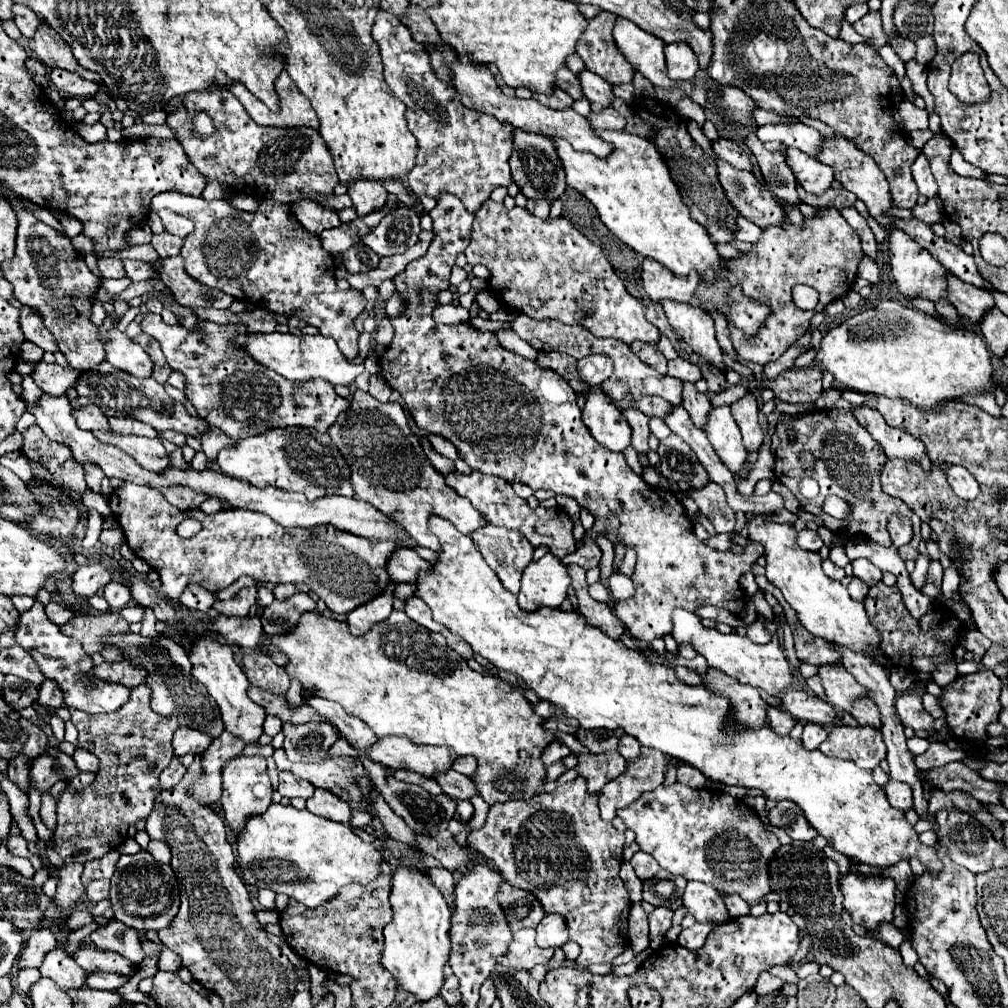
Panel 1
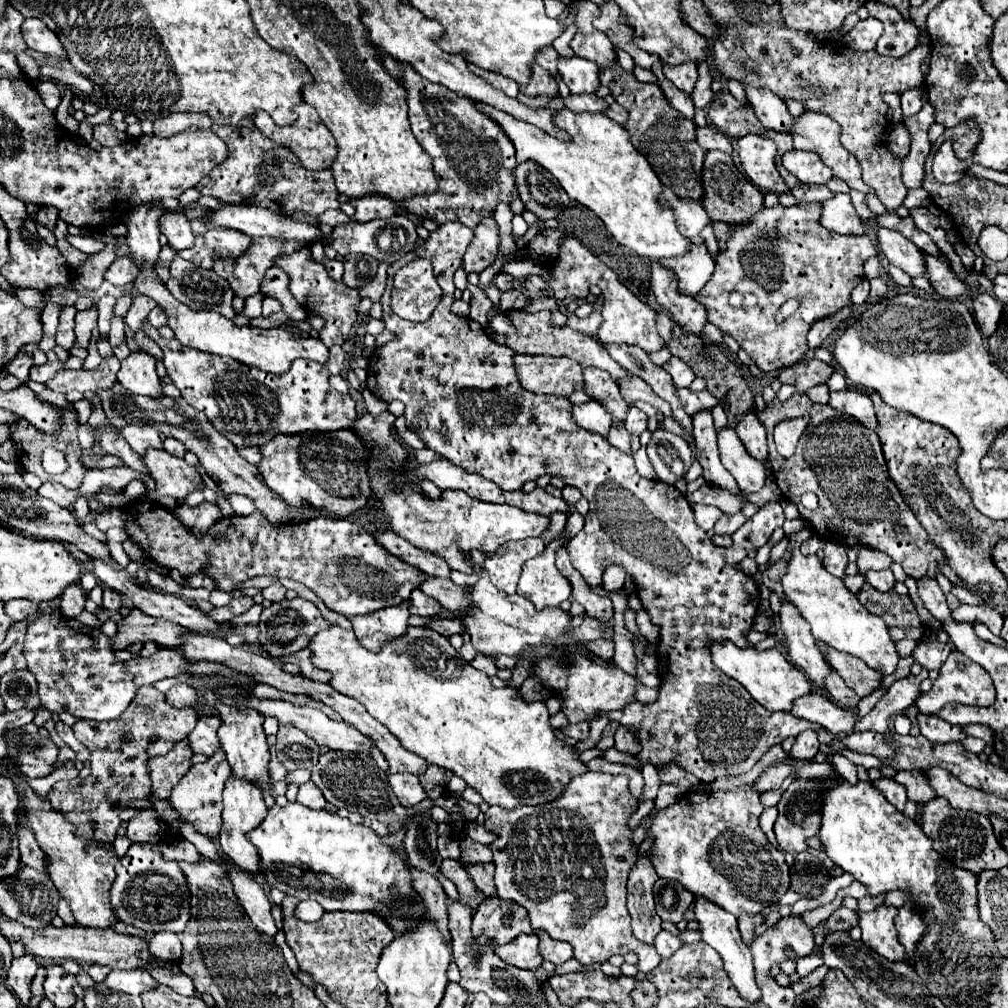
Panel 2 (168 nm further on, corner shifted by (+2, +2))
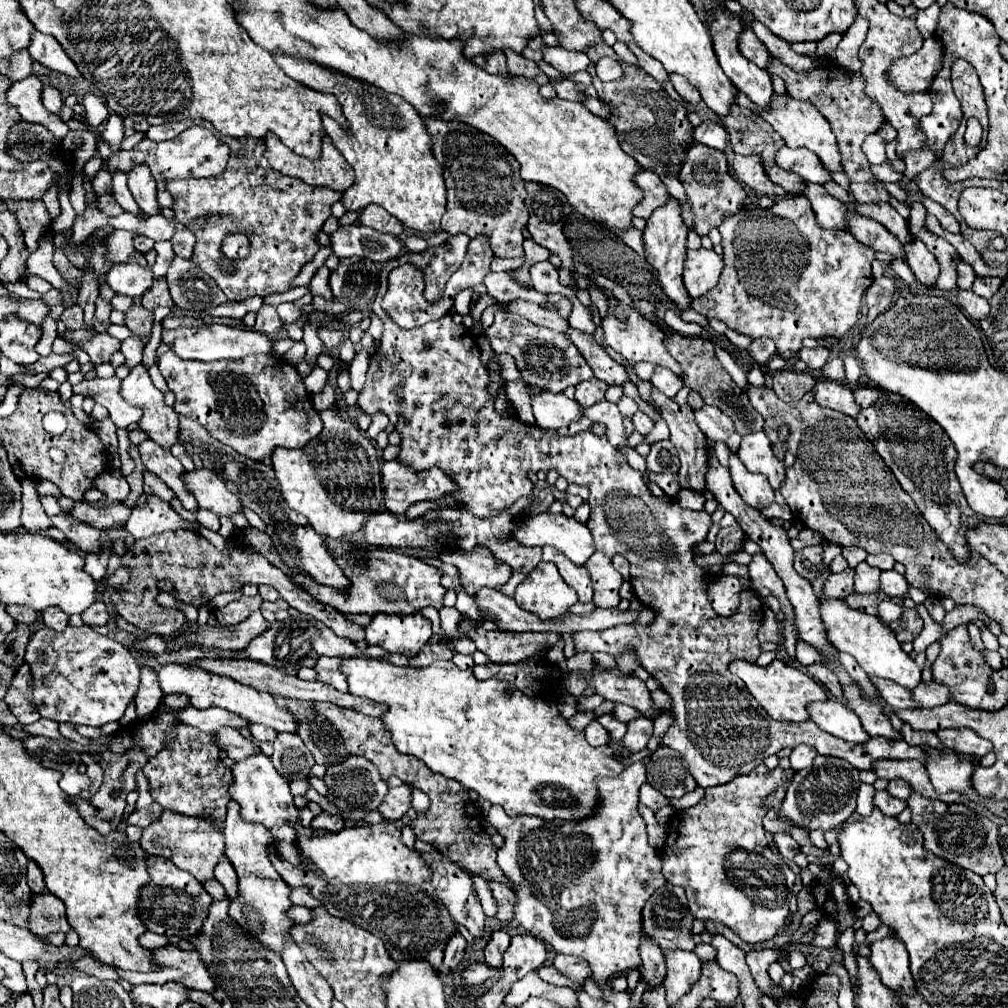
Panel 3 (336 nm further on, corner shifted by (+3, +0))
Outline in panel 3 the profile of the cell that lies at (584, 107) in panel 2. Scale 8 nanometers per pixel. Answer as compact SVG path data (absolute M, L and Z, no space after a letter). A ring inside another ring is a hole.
M563 79L563 81L549 81L555 91L557 91L557 97L561 99L567 99L567 101L583 101L585 97L577 91L577 85L571 81L571 79Z

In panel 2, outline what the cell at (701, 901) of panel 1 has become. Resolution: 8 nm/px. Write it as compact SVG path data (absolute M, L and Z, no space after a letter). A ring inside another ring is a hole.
M704 897L694 899L694 915L696 915L696 921L700 923L702 941L708 943L710 947L714 947L720 953L720 957L724 961L724 969L726 969L728 977L732 979L734 987L740 991L740 995L744 995L744 999L756 1001L760 997L760 991L758 991L756 981L754 981L752 955L750 955L748 947L742 943L742 937L740 937L740 931L738 931L738 925L736 925L736 917L732 913L728 913L726 909L722 909L720 905L716 905L716 903L712 903L710 899L704 899Z

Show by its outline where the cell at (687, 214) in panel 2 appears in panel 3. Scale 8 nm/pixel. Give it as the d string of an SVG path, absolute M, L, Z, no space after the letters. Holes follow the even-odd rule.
M639 169L635 173L633 181L643 191L643 199L639 201L639 205L633 207L631 213L633 213L633 217L647 219L651 215L651 211L655 211L659 205L663 205L663 201L667 201L669 191L665 189L661 179L651 169Z

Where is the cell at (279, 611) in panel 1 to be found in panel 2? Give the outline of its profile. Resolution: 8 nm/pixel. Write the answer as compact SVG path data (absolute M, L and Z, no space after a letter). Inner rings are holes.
M284 599L280 603L272 603L260 615L260 645L264 647L264 655L288 655L308 645L308 639L328 627L328 621L320 615L318 607L306 599Z

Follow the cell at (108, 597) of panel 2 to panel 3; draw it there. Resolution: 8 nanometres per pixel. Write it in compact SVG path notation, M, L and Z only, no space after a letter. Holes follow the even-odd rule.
M97 601L91 609L87 609L83 615L81 615L83 623L89 625L89 627L97 627L97 625L105 625L109 621L109 615L107 615L107 607L105 603Z

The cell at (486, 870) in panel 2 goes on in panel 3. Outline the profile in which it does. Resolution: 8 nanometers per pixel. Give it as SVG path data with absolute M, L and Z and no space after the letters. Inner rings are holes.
M489 883L495 899L497 899L497 905L499 905L499 913L497 913L497 919L507 923L507 921L513 921L515 919L515 893L511 891L511 887L505 887L505 885L499 885L499 883Z

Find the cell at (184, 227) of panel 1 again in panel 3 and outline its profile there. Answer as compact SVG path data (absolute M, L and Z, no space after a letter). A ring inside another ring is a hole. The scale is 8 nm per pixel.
M171 241L155 243L155 251L157 251L157 261L153 265L153 275L155 275L155 279L163 279L171 261L173 261L173 257L175 257L175 253L171 249Z

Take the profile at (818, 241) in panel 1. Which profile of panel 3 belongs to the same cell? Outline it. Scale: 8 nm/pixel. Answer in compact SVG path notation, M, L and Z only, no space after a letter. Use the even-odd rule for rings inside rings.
M789 195L789 199L781 199L769 209L741 209L739 213L723 221L719 231L723 237L721 245L725 269L719 277L717 287L691 301L697 313L715 317L729 329L749 335L751 339L771 337L777 345L777 353L783 359L793 359L801 349L801 341L805 337L841 339L857 323L863 295L873 283L871 263L875 259L875 251L855 241L847 227L823 229L821 225L817 225L807 197Z

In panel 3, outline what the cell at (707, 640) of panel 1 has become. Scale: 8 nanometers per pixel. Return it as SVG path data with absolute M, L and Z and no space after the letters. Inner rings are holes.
M775 659L767 667L759 667L757 663L747 663L747 661L733 661L729 671L743 679L755 701L769 713L769 717L777 721L795 721L795 723L809 721L811 717L807 713L807 705L811 701L827 701L827 693L819 683L815 683L807 673L779 659Z

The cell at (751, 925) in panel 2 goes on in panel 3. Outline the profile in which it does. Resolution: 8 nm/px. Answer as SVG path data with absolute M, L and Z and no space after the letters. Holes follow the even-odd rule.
M759 949L759 951L749 951L747 953L747 965L751 969L751 975L755 977L755 985L759 985L757 989L763 991L765 995L771 995L773 989L775 989L775 983L769 979L767 967L773 961L777 961L779 957L781 957L779 949Z

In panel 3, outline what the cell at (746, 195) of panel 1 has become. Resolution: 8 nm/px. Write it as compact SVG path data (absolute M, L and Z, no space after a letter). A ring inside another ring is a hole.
M691 141L687 149L687 157L679 171L679 181L683 183L687 191L687 203L693 211L693 229L699 237L707 235L711 229L719 227L727 217L741 211L741 201L747 197L747 191L729 175L727 159L723 151L711 149L707 145L701 145L697 141Z

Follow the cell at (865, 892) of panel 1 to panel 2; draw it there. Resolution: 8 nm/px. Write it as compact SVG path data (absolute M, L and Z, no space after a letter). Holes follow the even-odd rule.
M878 905L874 911L858 911L858 925L862 929L862 943L890 961L904 961L906 953L898 943L894 919L898 909L892 905Z

